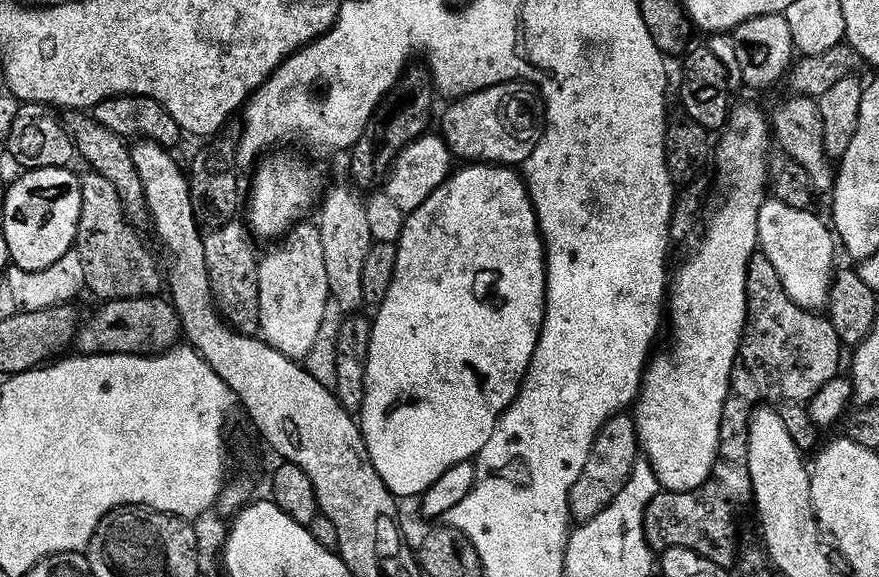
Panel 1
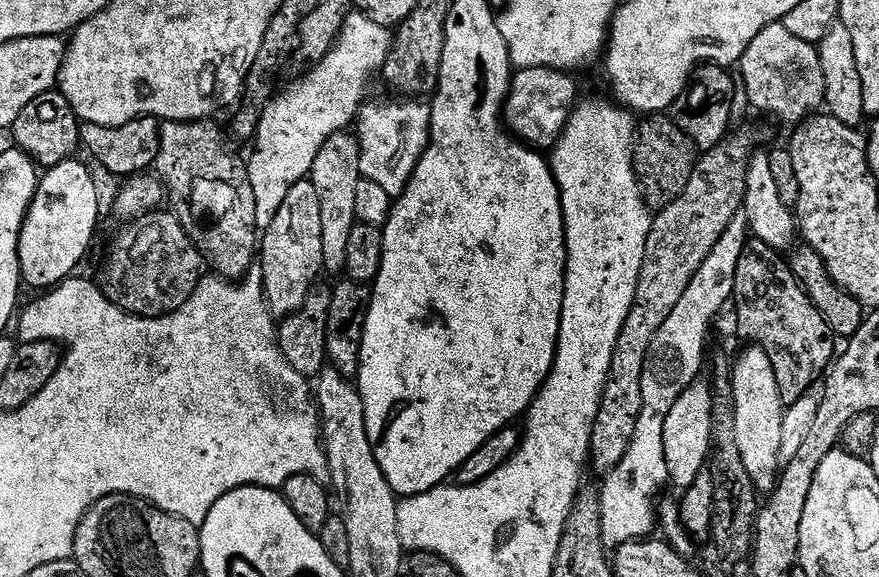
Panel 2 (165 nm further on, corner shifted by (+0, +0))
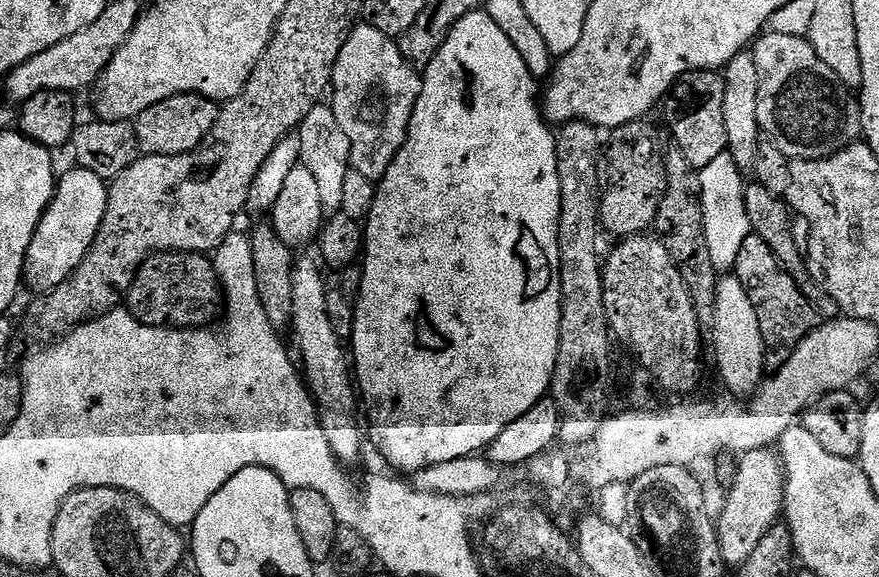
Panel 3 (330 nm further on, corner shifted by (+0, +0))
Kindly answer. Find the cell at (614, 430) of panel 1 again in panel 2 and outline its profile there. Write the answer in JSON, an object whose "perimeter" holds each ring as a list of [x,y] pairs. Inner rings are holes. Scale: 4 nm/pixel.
{"perimeter":[[[735,132],[697,159],[682,194],[652,217],[650,238],[646,238],[646,254],[642,258],[642,274],[638,274],[638,290],[630,314],[626,314],[626,322],[622,322],[622,332],[618,334],[614,358],[610,362],[610,374],[600,399],[598,418],[592,427],[591,471],[593,468],[599,474],[607,474],[622,462],[634,438],[638,414],[642,414],[642,370],[651,339],[669,317],[670,310],[681,301],[690,280],[723,231],[744,207],[748,164],[758,144],[754,133]]]}

